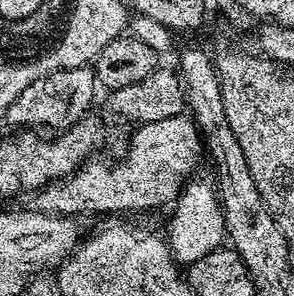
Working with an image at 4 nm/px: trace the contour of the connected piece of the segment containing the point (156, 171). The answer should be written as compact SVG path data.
M182 113L175 117L167 117L163 121L151 121L150 123L140 124L136 128L137 131L129 139L129 148L125 151L125 156L122 159L97 159L98 157L90 157L77 168L73 174L68 175L65 179L56 179L54 183L48 183L46 187L41 188L32 196L32 206L38 211L47 213L48 215L68 215L70 217L82 217L81 215L113 215L109 217L121 217L124 211L147 211L151 207L161 207L164 203L172 204L176 200L177 196L185 190L186 183L190 182L194 178L193 175L197 171L197 166L201 163L201 155L203 159L203 136L201 134L201 128L193 121L188 114Z

